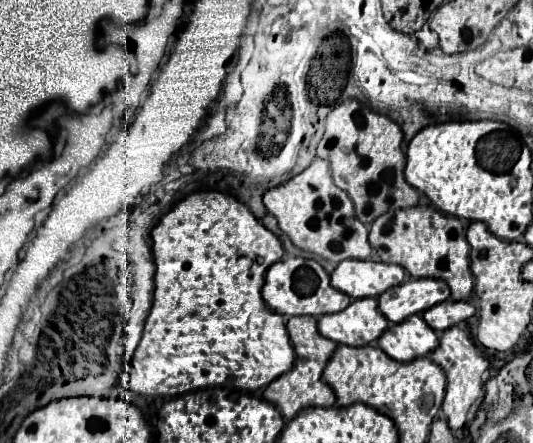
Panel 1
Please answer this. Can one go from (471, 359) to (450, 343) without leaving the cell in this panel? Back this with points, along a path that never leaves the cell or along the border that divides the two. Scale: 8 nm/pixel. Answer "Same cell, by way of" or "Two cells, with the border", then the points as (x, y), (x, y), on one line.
Same cell, by way of (472, 356)

